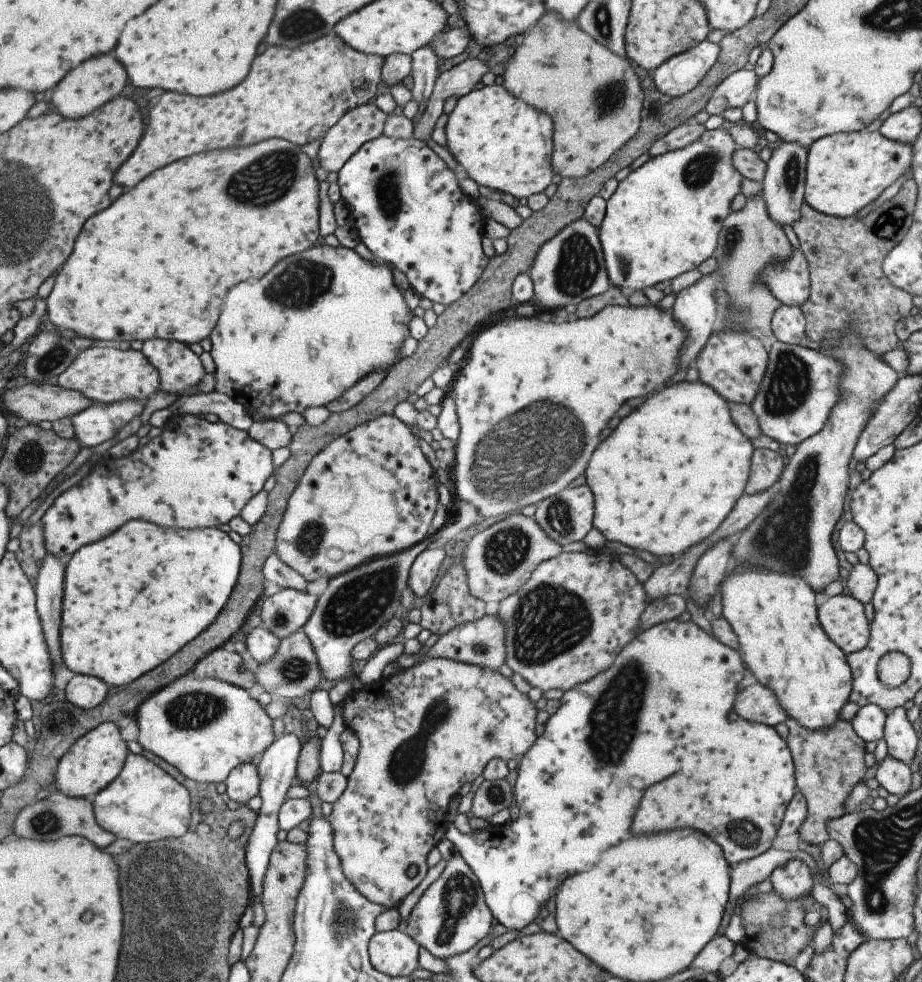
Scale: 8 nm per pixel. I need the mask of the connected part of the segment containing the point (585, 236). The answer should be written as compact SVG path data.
M581 217L539 247L527 274L532 282L533 300L541 310L547 310L547 315L567 304L577 306L586 298L605 292L611 285L606 275L597 230Z

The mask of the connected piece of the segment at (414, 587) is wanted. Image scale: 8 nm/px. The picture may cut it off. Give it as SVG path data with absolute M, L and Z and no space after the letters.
M443 548L425 549L421 551L409 566L407 587L413 596L423 596L431 588L433 580L439 574L441 562L445 558Z

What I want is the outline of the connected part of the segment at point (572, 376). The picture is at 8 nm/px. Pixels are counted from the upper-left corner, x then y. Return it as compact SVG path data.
M655 304L641 306L605 306L599 314L587 318L587 320L573 320L569 322L543 322L545 317L538 318L505 318L501 322L495 322L475 336L469 346L469 351L455 368L453 379L448 391L453 396L455 414L459 424L459 432L454 443L454 463L451 466L451 480L454 480L455 500L459 504L471 504L481 520L491 520L503 514L505 502L511 504L511 513L519 513L519 510L527 504L536 504L541 499L553 496L561 492L571 480L575 480L579 474L584 474L585 467L592 452L599 444L599 434L607 426L607 422L613 418L613 414L619 410L619 406L629 398L639 398L655 390L657 385L664 385L679 370L677 356L679 348L685 340L685 330L679 322L673 320L673 314L668 308L660 309Z

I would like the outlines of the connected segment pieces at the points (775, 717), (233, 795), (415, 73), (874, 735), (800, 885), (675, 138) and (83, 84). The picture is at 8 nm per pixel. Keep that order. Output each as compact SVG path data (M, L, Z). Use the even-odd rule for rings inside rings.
M757 682L735 694L731 713L734 717L772 727L786 719L775 694Z
M254 762L238 764L224 780L225 794L229 800L246 804L247 800L258 794L259 777Z
M431 43L422 46L411 54L411 72L409 77L412 80L411 100L417 106L422 102L427 102L431 94L433 84L439 74L439 58L431 50Z
M865 704L859 707L855 716L850 720L853 732L863 740L869 742L879 740L883 736L883 725L885 724L887 713L883 712L877 704Z
M789 860L783 866L776 866L769 875L772 890L783 900L802 899L811 892L812 876L805 862Z
M693 121L681 123L669 129L649 146L649 150L647 150L649 158L655 158L660 154L683 148L687 144L695 142L705 131L702 124Z
M95 56L91 60L81 62L77 68L67 72L67 76L63 76L63 80L59 80L59 84L55 86L57 90L53 90L53 94L51 94L51 102L65 118L87 116L105 102L109 102L111 98L115 98L123 90L125 82L127 82L125 72L113 58Z

